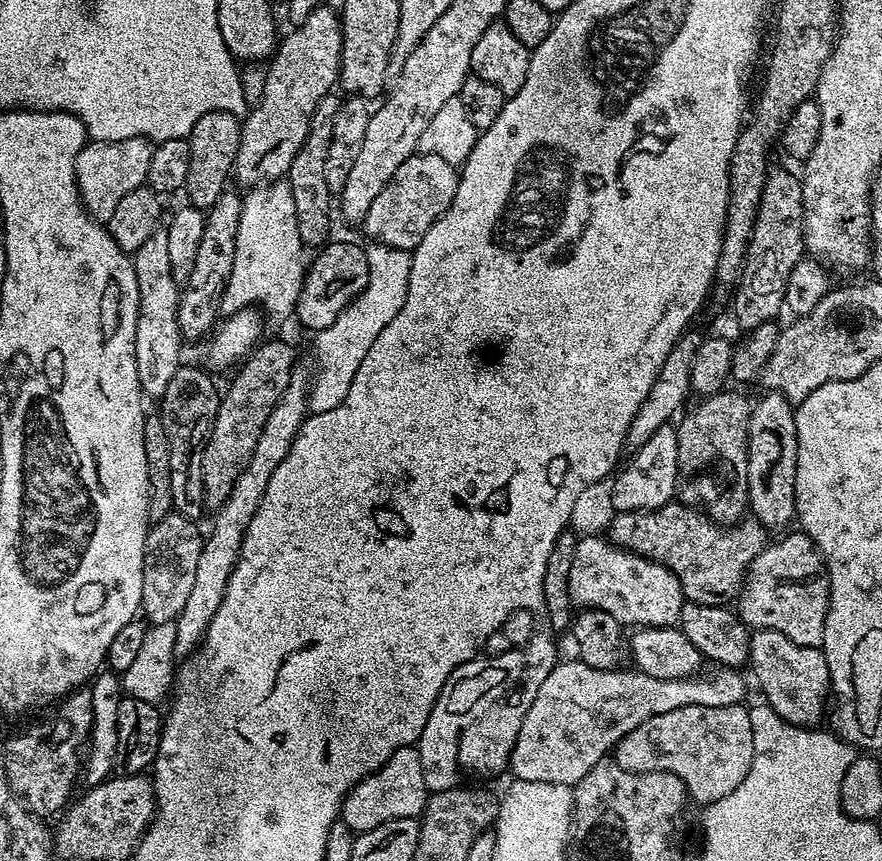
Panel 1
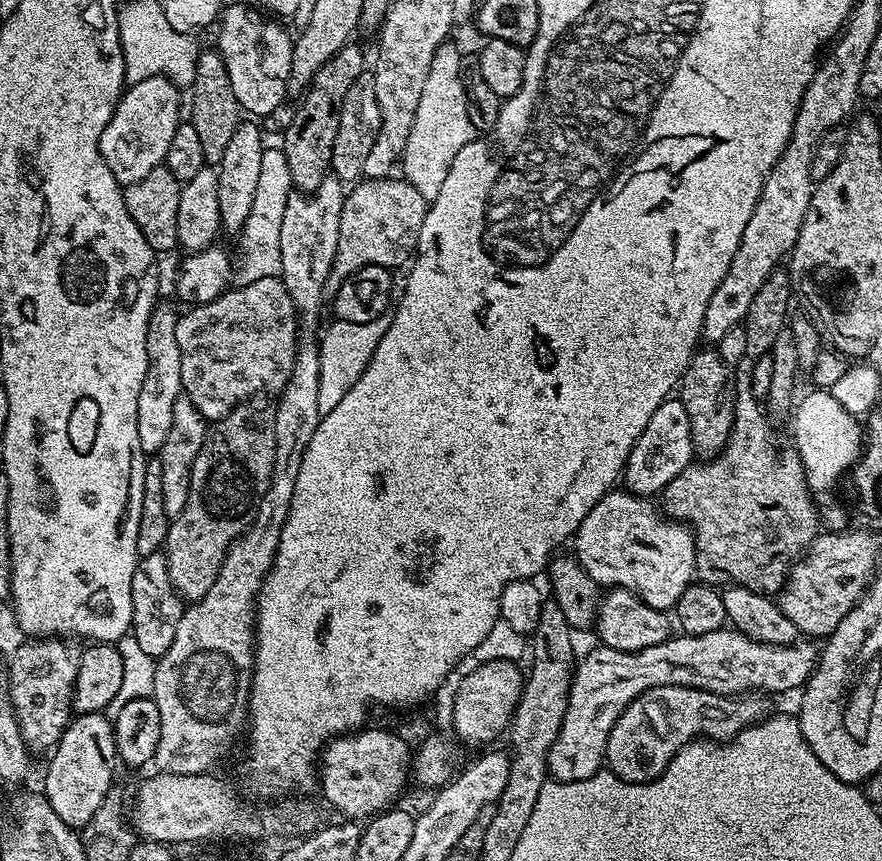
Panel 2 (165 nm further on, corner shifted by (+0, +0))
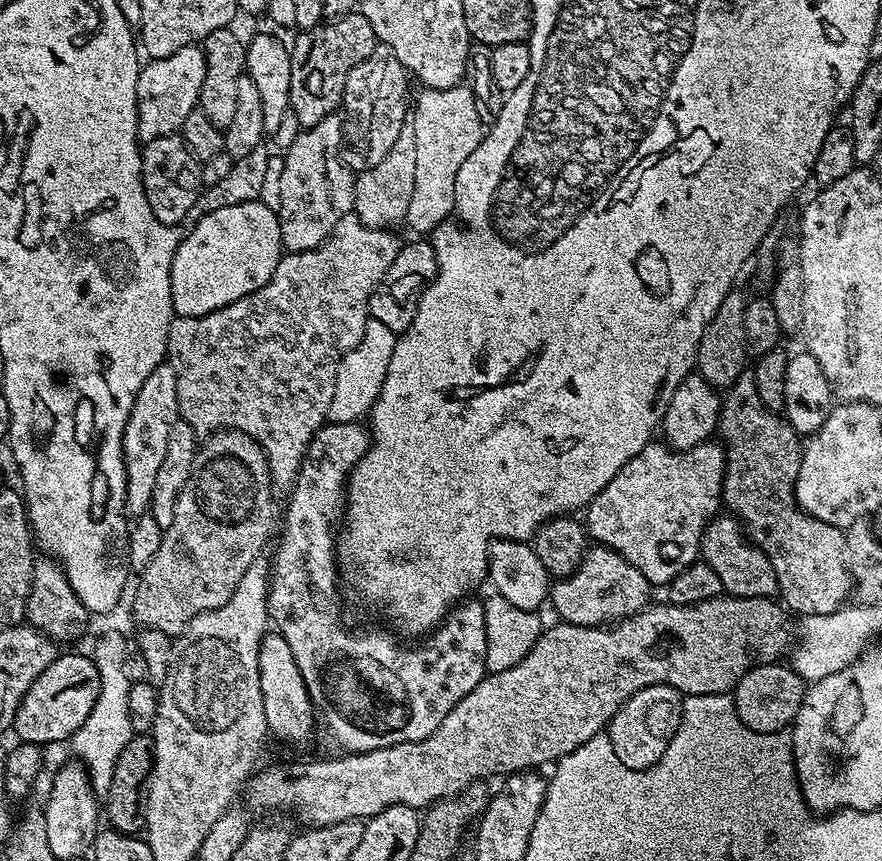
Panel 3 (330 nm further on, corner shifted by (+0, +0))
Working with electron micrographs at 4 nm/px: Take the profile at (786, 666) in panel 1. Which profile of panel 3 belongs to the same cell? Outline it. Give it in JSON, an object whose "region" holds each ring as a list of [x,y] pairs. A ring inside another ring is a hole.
{"region":[[[720,514],[708,521],[700,539],[700,556],[703,563],[718,574],[724,592],[742,598],[772,598],[780,591],[774,566],[762,549],[747,539],[739,520],[728,514]]]}

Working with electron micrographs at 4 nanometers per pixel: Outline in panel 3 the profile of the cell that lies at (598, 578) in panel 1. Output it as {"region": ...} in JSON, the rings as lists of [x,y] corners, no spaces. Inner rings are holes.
{"region":[[[649,442],[586,505],[586,532],[597,545],[622,554],[634,570],[642,570],[649,584],[667,586],[675,576],[682,574],[682,570],[697,563],[704,527],[721,511],[723,495],[724,449],[719,443],[705,442],[685,452],[677,452],[663,442]]]}

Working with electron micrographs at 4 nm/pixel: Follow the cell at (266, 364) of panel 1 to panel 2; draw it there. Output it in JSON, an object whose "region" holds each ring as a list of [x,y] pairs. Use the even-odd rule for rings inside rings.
{"region":[[[268,398],[245,400],[228,416],[215,421],[209,427],[206,438],[202,442],[202,450],[198,450],[198,458],[194,458],[194,466],[190,474],[190,490],[186,498],[186,506],[182,514],[178,514],[168,525],[168,542],[166,555],[170,566],[170,582],[174,582],[176,593],[188,602],[200,600],[214,586],[214,578],[218,578],[218,570],[230,550],[230,546],[243,532],[251,526],[260,505],[260,499],[268,493],[274,470],[274,422],[276,421],[276,404]]]}

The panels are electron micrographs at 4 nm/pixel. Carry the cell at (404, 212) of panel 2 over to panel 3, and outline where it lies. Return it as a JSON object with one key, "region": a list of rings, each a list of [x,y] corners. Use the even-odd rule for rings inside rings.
{"region":[[[350,211],[334,226],[331,236],[309,252],[291,252],[281,255],[278,266],[266,282],[254,294],[246,294],[246,298],[238,298],[238,302],[230,302],[230,306],[214,310],[205,316],[178,316],[173,315],[168,331],[168,355],[167,363],[174,366],[174,378],[178,378],[178,416],[186,421],[198,434],[211,434],[226,428],[237,428],[240,432],[250,434],[254,442],[266,454],[268,459],[268,469],[272,475],[273,489],[289,489],[296,481],[298,470],[304,461],[304,455],[308,449],[316,429],[321,428],[326,423],[326,417],[330,410],[330,402],[334,399],[334,386],[338,378],[338,366],[340,359],[358,346],[358,342],[364,333],[364,327],[368,325],[370,319],[368,314],[368,303],[374,294],[374,290],[382,282],[386,270],[398,258],[402,247],[402,240],[395,236],[395,231],[383,228],[367,228],[362,221],[356,217],[355,211]]]}

